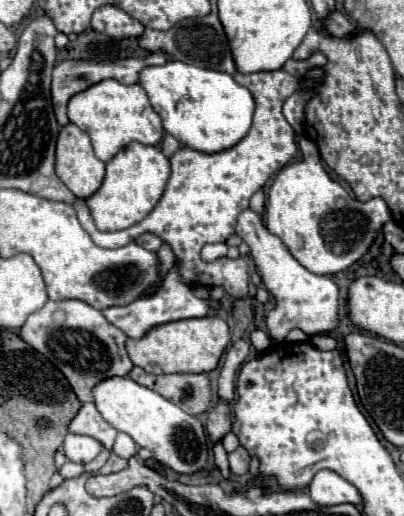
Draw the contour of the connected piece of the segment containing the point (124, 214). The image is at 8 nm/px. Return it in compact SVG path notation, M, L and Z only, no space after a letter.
M131 142L109 164L101 188L87 200L95 226L99 230L125 230L141 222L159 202L171 174L169 158L157 146Z

